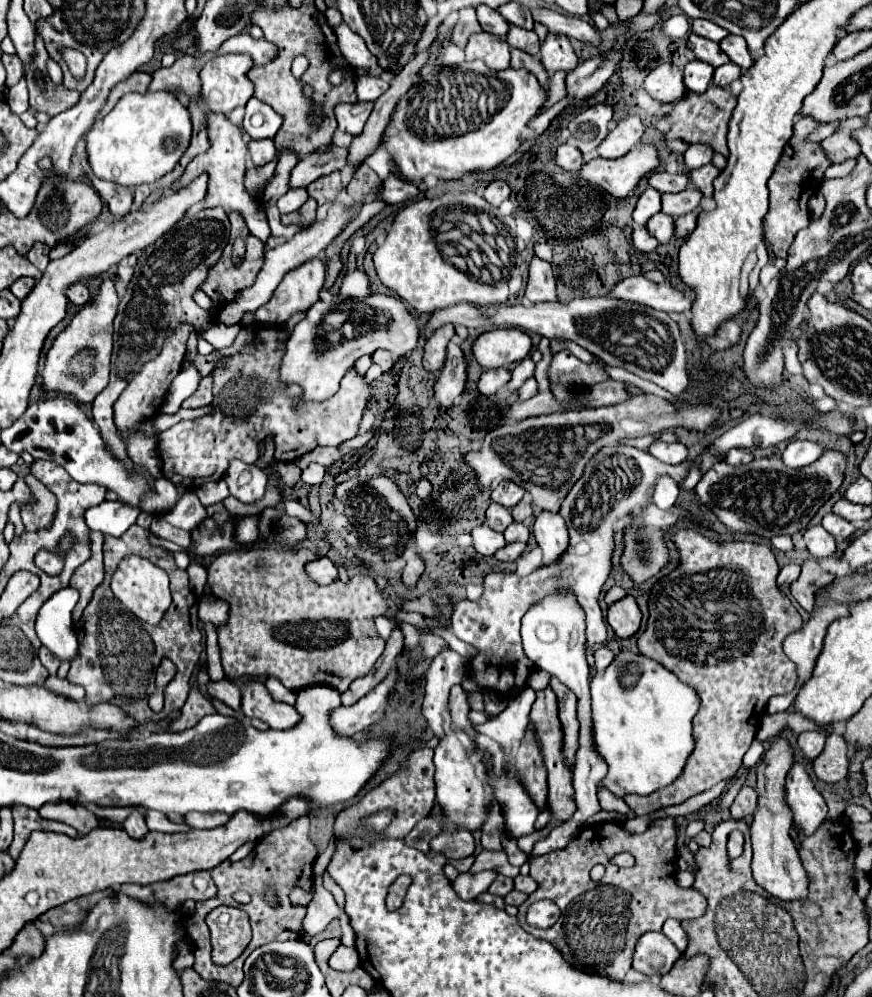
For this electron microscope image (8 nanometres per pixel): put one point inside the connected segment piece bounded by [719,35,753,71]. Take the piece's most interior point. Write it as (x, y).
(733, 45)

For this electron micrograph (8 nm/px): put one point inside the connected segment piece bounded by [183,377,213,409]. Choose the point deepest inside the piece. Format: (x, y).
(201, 397)

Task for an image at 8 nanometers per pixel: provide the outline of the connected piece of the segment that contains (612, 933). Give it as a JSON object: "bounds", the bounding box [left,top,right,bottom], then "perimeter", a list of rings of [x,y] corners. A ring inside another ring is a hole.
{"bounds":[517,819,705,979],"perimeter":[[[659,819],[641,835],[631,835],[617,823],[583,827],[577,839],[573,839],[565,849],[531,859],[531,877],[539,881],[539,889],[519,905],[517,919],[533,937],[555,943],[571,965],[611,979],[625,979],[625,973],[631,969],[635,943],[641,935],[661,931],[667,919],[685,921],[705,913],[703,895],[695,893],[693,887],[681,889],[675,883],[675,843],[675,819]],[[623,851],[635,857],[631,869],[621,869],[609,863],[613,855]],[[593,865],[607,867],[601,881],[589,877]],[[539,899],[551,899],[561,909],[559,921],[549,929],[531,927],[525,921],[529,905]]]}

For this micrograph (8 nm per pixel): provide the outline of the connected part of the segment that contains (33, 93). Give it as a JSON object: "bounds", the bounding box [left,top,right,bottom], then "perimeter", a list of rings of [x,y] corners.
{"bounds":[25,35,79,117],"perimeter":[[[37,35],[35,47],[39,49],[35,61],[31,63],[31,69],[25,71],[27,87],[29,87],[29,105],[35,111],[43,111],[49,117],[55,117],[63,113],[65,109],[71,109],[79,101],[77,91],[67,91],[63,85],[55,85],[51,77],[47,75],[45,61],[47,61],[47,51],[43,49],[43,41]]]}

